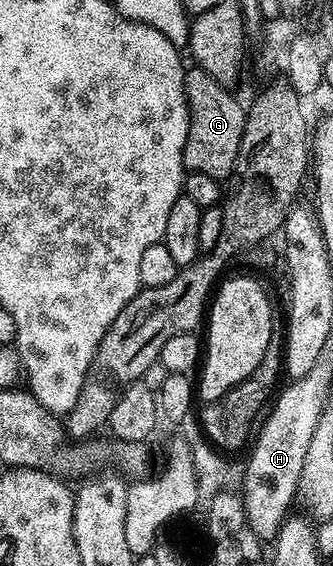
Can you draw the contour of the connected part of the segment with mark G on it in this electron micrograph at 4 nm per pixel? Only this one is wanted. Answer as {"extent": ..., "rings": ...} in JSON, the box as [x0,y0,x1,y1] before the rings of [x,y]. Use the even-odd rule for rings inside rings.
{"extent":[183,68,246,182],"rings":[[[190,68],[185,75],[185,94],[189,100],[189,130],[183,151],[186,170],[190,173],[211,175],[224,182],[233,174],[240,141],[244,135],[246,106],[241,106],[229,94],[230,90],[215,80],[207,71]]]}

